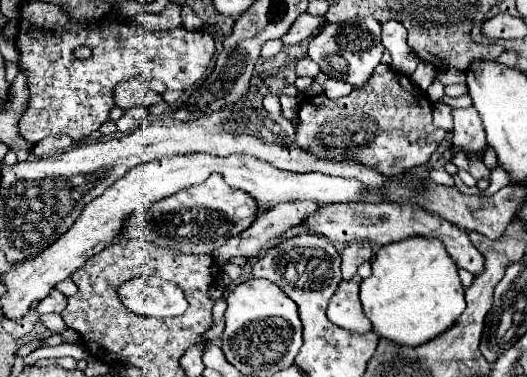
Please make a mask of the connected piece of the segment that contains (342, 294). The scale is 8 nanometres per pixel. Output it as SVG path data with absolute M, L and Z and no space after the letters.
M354 275L350 281L340 281L334 297L328 305L328 319L350 333L366 333L370 331L370 321L362 313L362 305L358 299L358 285L362 277Z

